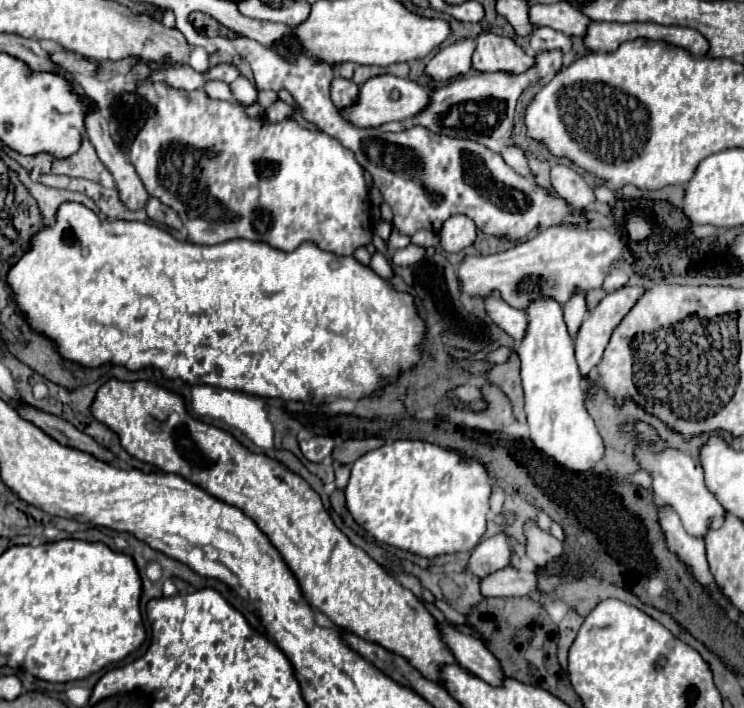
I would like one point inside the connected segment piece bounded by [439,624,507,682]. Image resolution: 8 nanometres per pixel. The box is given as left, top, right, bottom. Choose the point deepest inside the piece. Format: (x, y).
(471, 653)

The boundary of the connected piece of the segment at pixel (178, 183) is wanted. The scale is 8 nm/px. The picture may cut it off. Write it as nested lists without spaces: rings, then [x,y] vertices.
[[[145,82],[145,84],[137,86],[137,92],[157,108],[157,114],[155,114],[155,118],[145,122],[145,126],[141,128],[141,132],[133,140],[131,162],[137,170],[137,174],[141,176],[141,182],[145,184],[147,192],[151,196],[159,198],[163,204],[167,204],[167,206],[171,206],[173,210],[179,212],[179,216],[183,220],[183,226],[189,232],[189,242],[193,242],[193,244],[221,244],[221,242],[229,242],[229,240],[235,240],[235,238],[245,238],[245,240],[265,242],[265,244],[269,244],[277,250],[283,250],[283,252],[293,252],[303,242],[313,242],[321,250],[333,252],[337,256],[353,256],[357,248],[369,246],[373,242],[373,222],[371,222],[371,214],[369,214],[371,204],[369,204],[369,198],[367,198],[367,182],[363,178],[363,168],[357,164],[353,152],[343,148],[335,138],[327,136],[321,130],[317,130],[317,132],[301,130],[295,120],[283,120],[279,124],[271,124],[267,118],[261,118],[261,120],[247,118],[247,114],[243,110],[243,104],[211,100],[211,98],[207,98],[207,94],[201,88],[197,88],[193,92],[187,92],[187,90],[179,90],[179,88],[161,84],[161,82]]]

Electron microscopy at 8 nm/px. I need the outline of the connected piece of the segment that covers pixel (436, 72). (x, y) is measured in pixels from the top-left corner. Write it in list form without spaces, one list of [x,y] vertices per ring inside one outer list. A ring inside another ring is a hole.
[[[461,38],[445,48],[441,48],[433,60],[427,64],[427,74],[439,82],[449,80],[457,74],[471,70],[471,56],[475,50],[473,38]]]

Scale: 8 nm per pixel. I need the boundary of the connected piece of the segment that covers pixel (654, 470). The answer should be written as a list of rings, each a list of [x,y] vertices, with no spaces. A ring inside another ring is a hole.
[[[649,446],[639,448],[637,462],[641,464],[643,470],[647,470],[653,476],[655,502],[671,506],[671,510],[679,514],[685,530],[691,536],[703,540],[709,530],[721,528],[727,510],[721,506],[721,502],[717,502],[717,498],[713,498],[713,494],[709,494],[709,488],[705,486],[705,474],[699,462],[677,450],[663,450],[661,454],[653,454]]]

